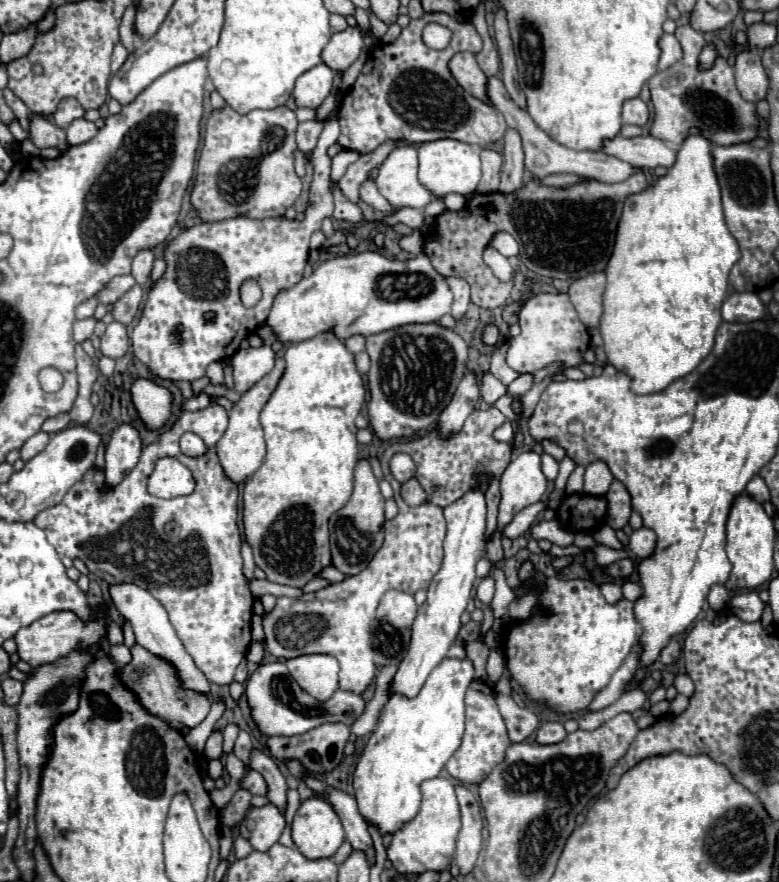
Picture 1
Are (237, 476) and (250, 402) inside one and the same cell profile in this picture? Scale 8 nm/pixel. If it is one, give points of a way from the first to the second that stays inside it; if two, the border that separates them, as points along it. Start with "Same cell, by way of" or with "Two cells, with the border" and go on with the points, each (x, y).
Same cell, by way of (238, 461), (246, 431)

